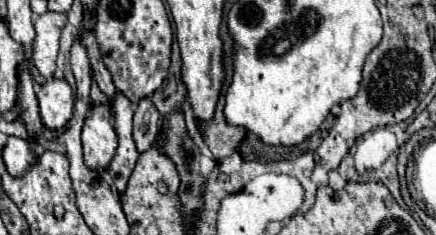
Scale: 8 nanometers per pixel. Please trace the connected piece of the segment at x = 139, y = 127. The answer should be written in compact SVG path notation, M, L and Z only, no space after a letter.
M142 98L134 112L134 140L138 152L146 152L154 144L160 132L160 124L160 114L152 98Z

